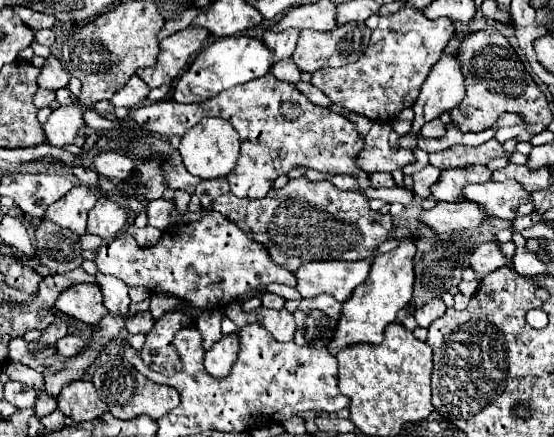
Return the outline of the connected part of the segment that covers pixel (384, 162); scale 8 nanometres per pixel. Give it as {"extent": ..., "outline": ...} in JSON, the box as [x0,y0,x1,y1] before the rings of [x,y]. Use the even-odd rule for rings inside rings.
{"extent":[357,123,415,171],"outline":[[[373,123],[371,131],[365,137],[365,149],[361,151],[357,163],[367,171],[397,171],[415,163],[411,149],[391,149],[387,135],[391,133],[389,123]]]}

